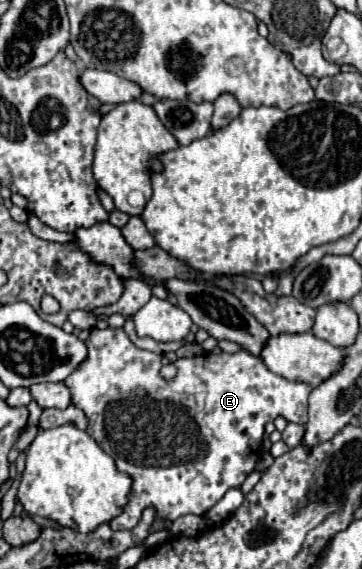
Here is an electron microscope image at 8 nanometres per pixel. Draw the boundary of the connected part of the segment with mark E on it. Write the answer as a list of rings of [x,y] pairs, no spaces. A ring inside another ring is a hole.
[[[94,328],[86,346],[86,362],[70,374],[64,384],[72,390],[72,404],[84,410],[88,418],[88,434],[116,460],[118,470],[130,474],[134,480],[130,504],[112,520],[112,530],[134,528],[148,506],[152,506],[156,518],[164,522],[172,522],[184,514],[204,516],[230,488],[240,488],[246,476],[254,470],[266,422],[274,422],[278,416],[296,424],[306,422],[312,386],[272,374],[260,358],[244,350],[234,354],[220,352],[178,358],[178,374],[172,380],[166,380],[160,376],[164,356],[136,348],[120,328]]]

